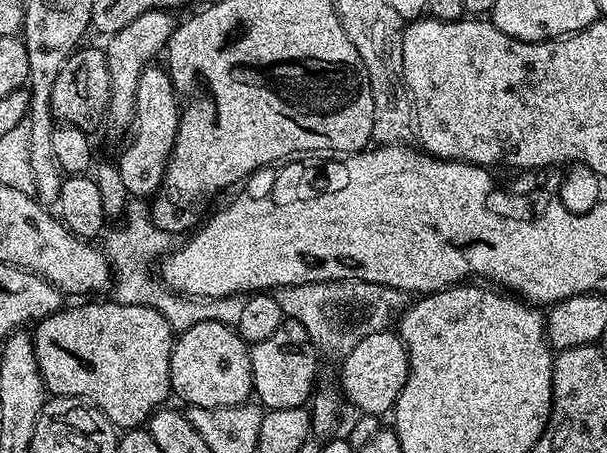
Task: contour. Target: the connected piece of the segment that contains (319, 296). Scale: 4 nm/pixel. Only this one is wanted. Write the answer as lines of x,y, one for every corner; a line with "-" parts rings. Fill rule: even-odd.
335,281
333,283
294,283
290,287
280,287
273,292
276,305
280,305
286,319
296,321
308,329
308,337
316,344
319,352
335,361
341,361
352,353
358,343
359,332
349,331
338,323
330,323
334,315
330,307
359,307
370,314
370,327
375,331
385,331
393,324
402,312
410,306
412,299
407,292
397,291
394,287
381,287
375,283
359,283
357,281
-
322,319
326,324
322,327

